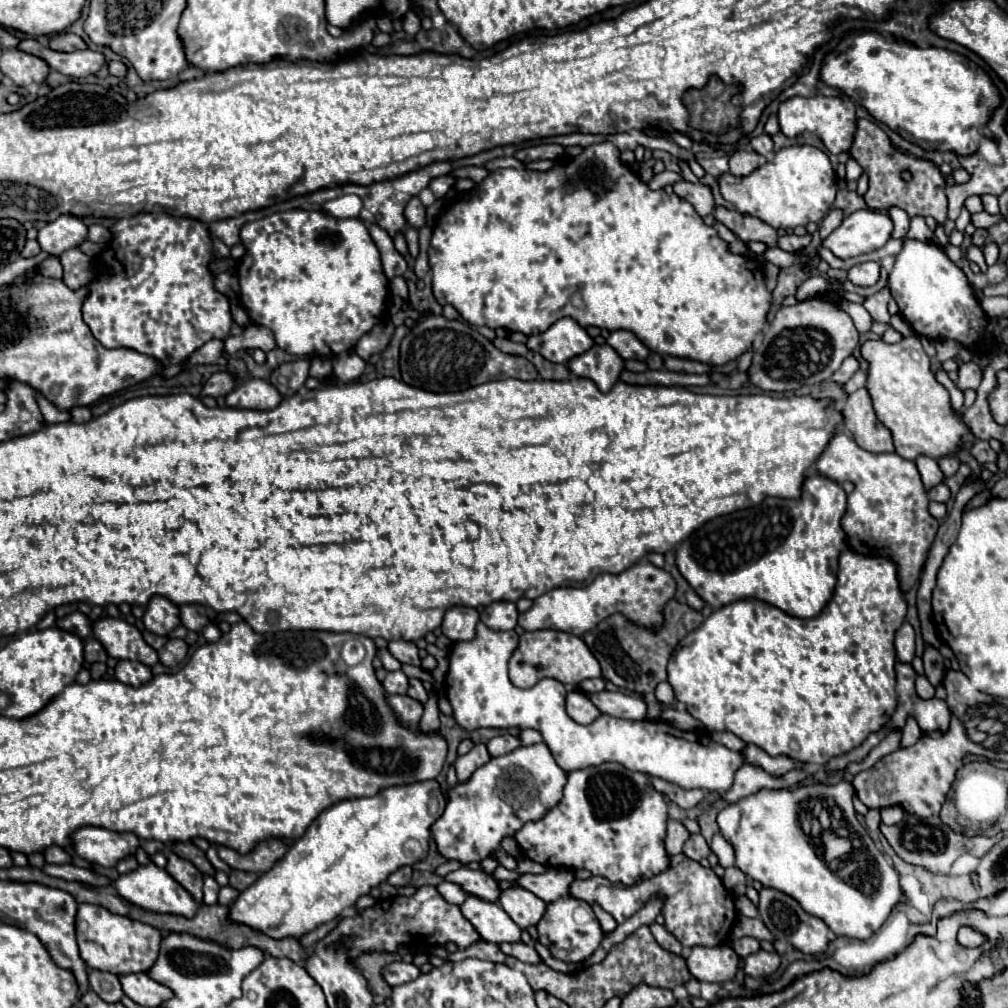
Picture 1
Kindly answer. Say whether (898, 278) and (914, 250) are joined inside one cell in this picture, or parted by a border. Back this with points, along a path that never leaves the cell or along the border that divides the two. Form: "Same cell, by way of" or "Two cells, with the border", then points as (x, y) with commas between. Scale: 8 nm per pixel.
Same cell, by way of (910, 264)

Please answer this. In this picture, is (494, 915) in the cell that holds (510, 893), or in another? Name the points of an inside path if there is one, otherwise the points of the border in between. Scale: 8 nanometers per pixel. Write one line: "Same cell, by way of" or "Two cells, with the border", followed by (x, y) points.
Two cells, with the border (498, 903), (507, 912), (507, 915), (509, 915), (509, 917), (511, 917), (511, 919), (522, 930)

